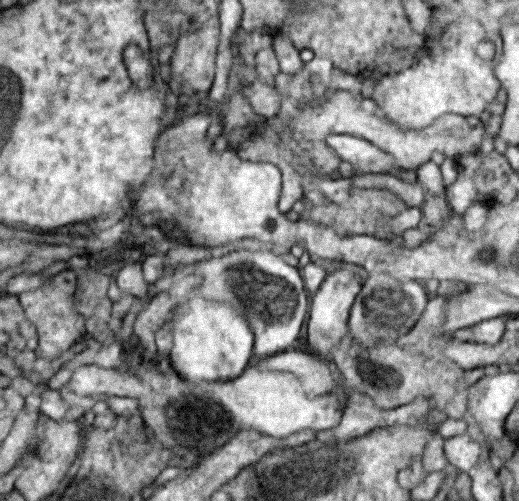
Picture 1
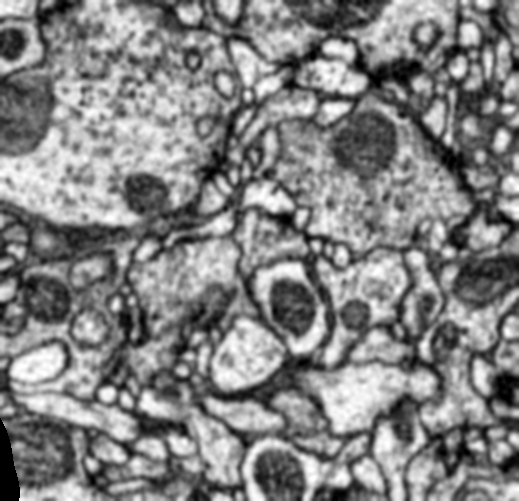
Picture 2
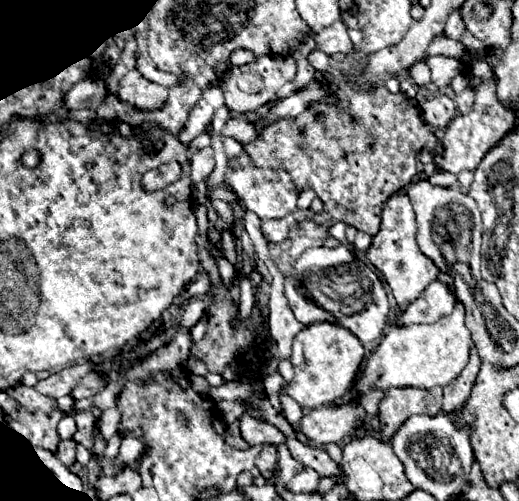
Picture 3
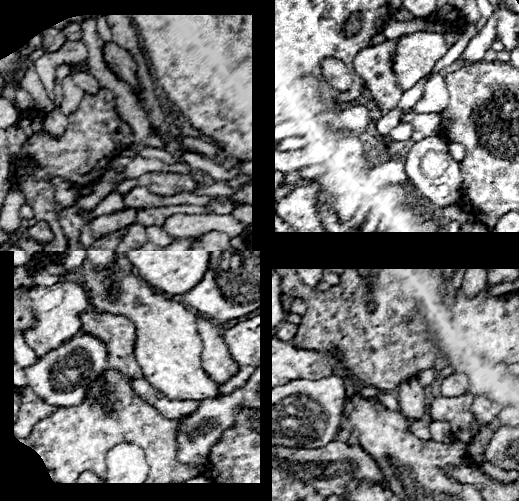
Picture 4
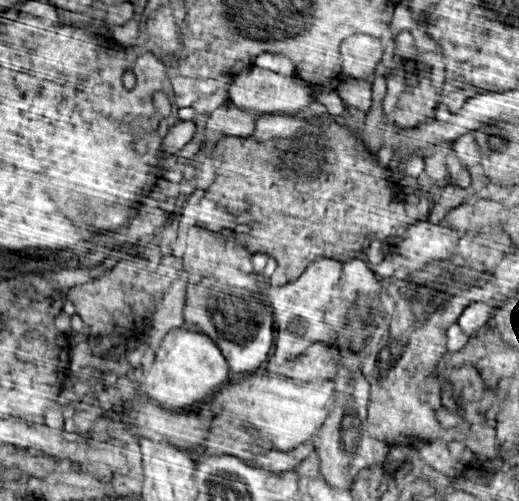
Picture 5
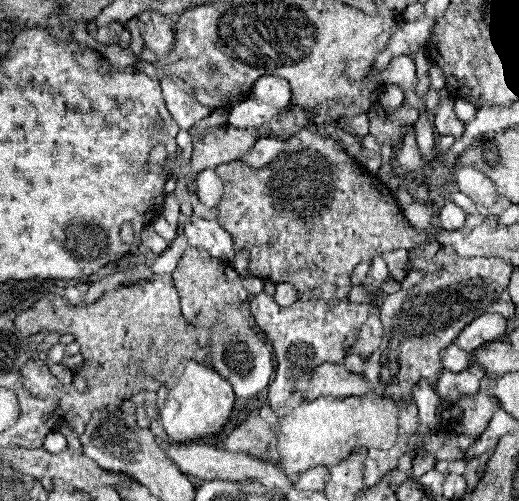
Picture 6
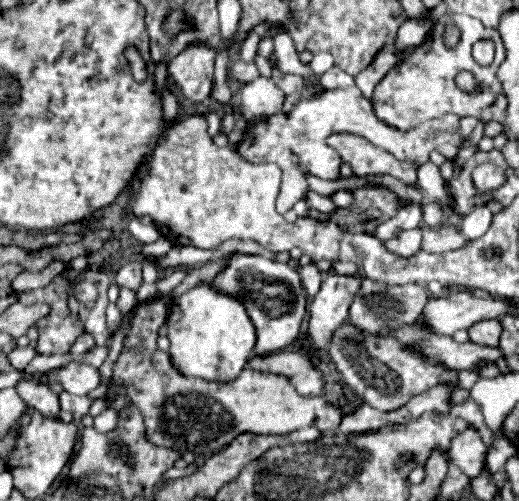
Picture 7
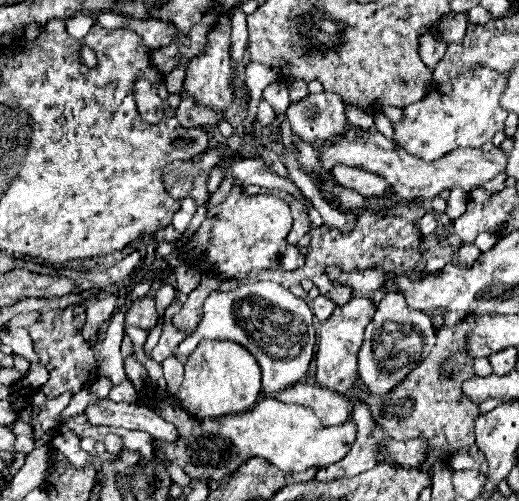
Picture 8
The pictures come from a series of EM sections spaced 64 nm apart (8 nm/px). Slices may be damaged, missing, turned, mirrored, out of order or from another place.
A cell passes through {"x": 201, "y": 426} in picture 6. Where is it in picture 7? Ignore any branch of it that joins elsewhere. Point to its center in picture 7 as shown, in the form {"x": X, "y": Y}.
{"x": 210, "y": 334}

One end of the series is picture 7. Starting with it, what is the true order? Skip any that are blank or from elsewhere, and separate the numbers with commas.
7, 1, 8, 4, 3, 5, 2, 6

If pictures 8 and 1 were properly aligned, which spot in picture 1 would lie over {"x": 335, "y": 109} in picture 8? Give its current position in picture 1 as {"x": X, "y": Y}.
{"x": 326, "y": 76}

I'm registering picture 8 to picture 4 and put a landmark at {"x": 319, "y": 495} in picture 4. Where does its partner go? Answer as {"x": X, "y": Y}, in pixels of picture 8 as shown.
{"x": 473, "y": 373}

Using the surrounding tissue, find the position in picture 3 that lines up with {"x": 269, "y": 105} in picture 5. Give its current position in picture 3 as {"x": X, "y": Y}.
{"x": 265, "y": 93}

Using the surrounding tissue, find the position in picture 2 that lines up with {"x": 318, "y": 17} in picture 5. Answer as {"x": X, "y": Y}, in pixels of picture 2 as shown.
{"x": 383, "y": 3}

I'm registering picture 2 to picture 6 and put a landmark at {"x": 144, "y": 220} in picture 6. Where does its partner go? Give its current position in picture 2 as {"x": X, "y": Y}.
{"x": 205, "y": 174}

